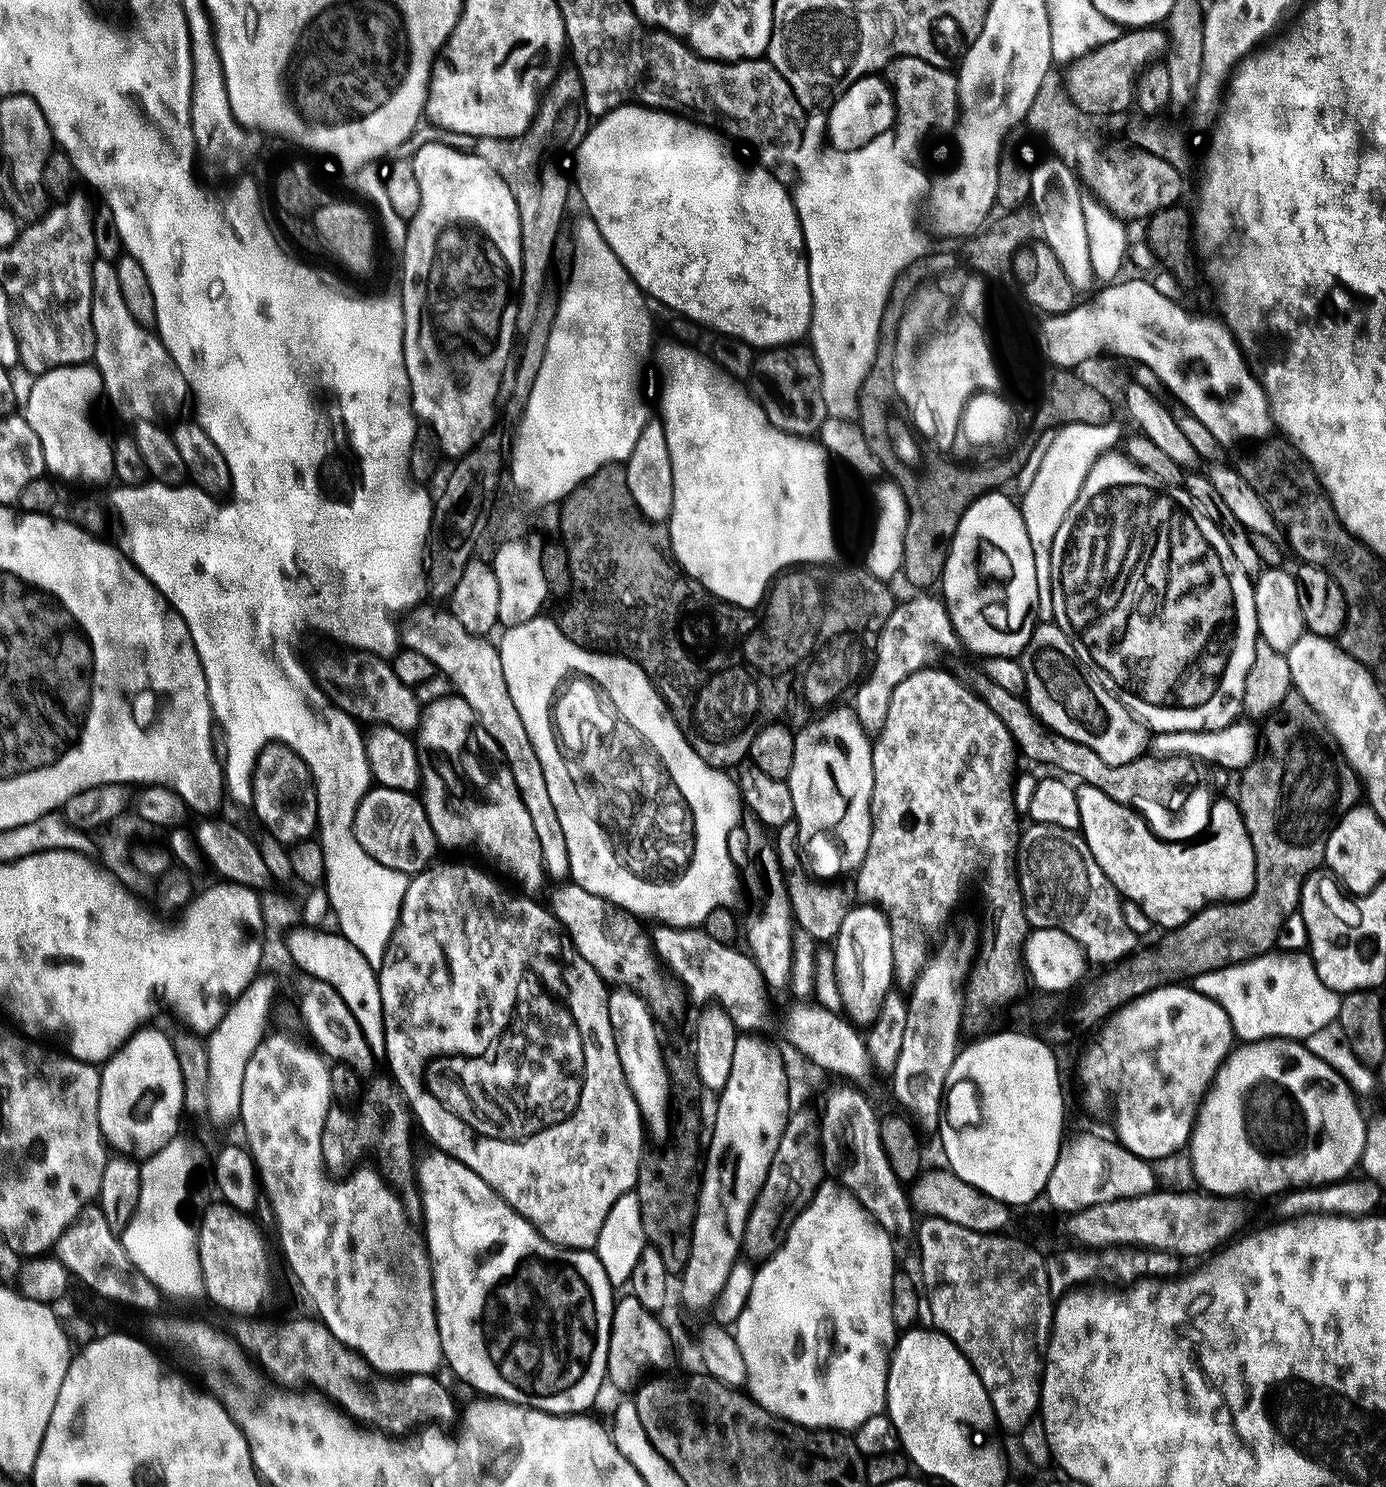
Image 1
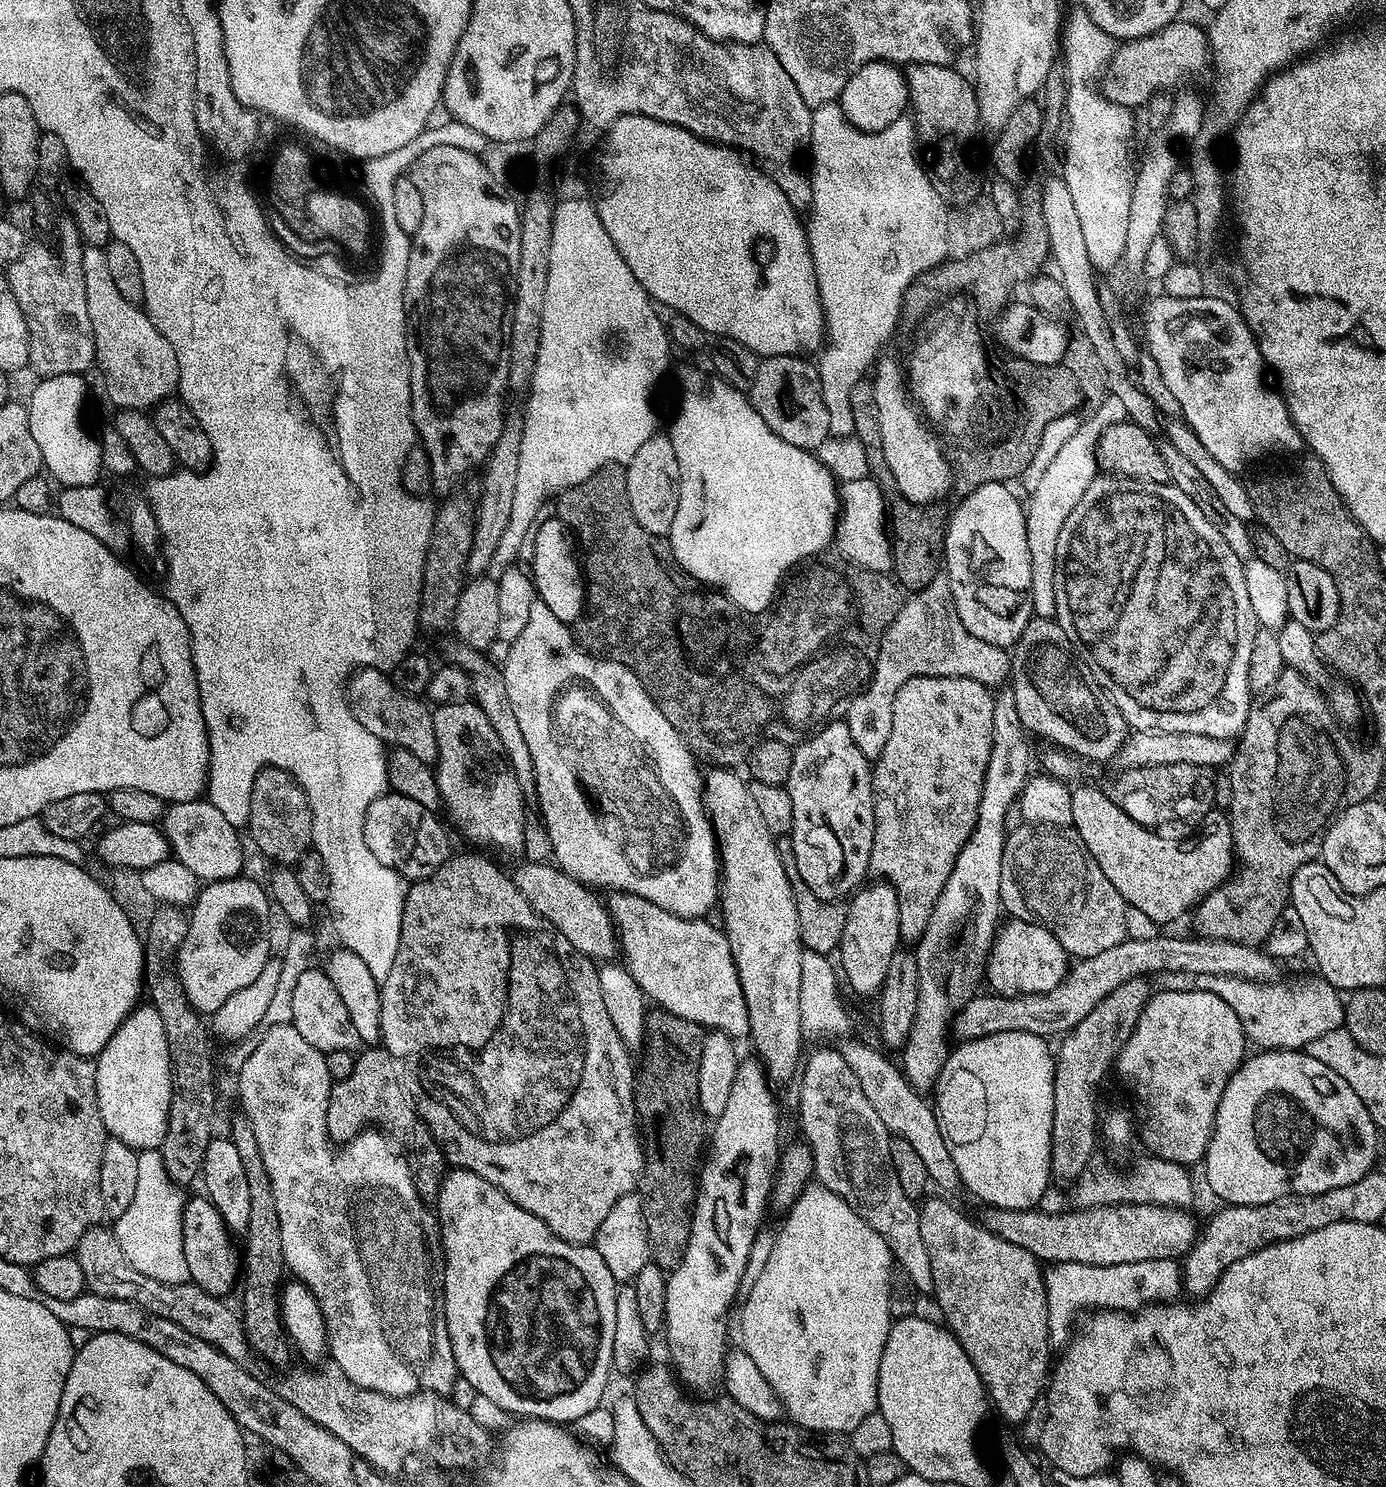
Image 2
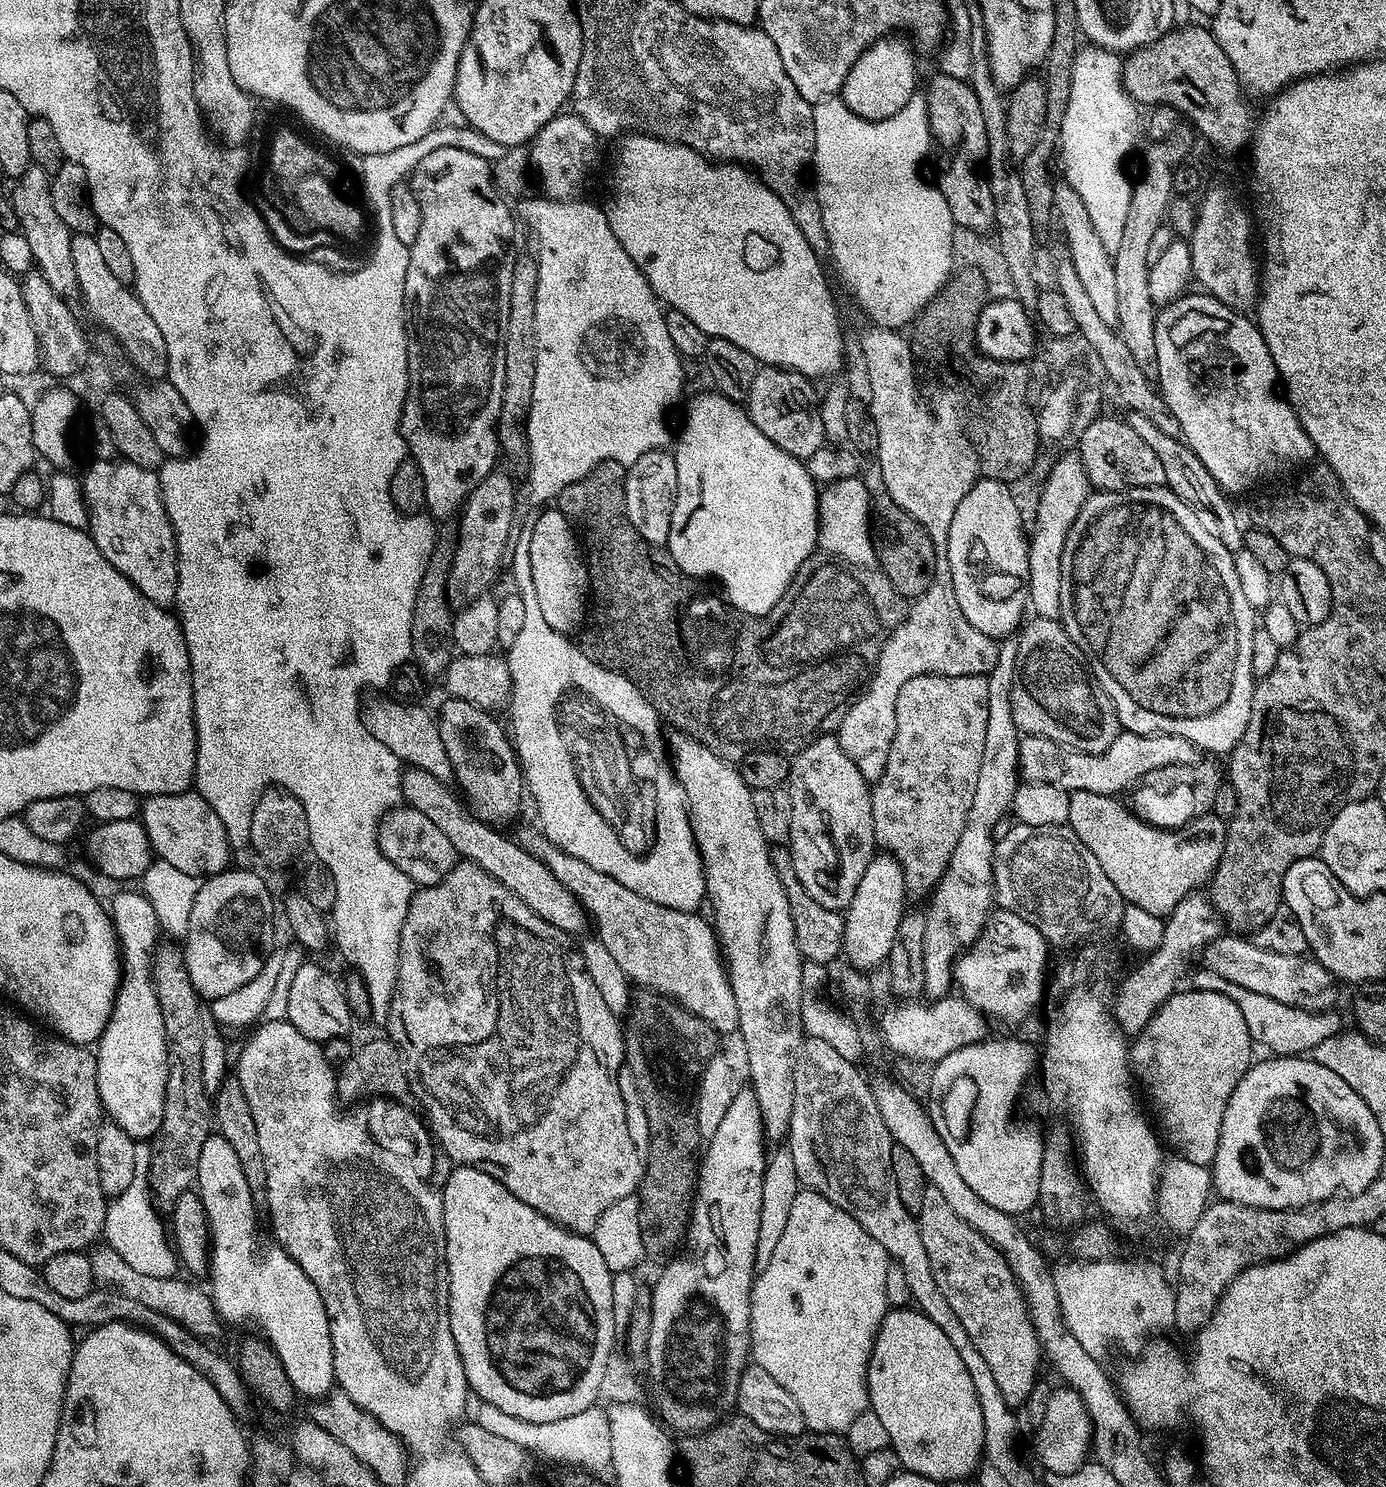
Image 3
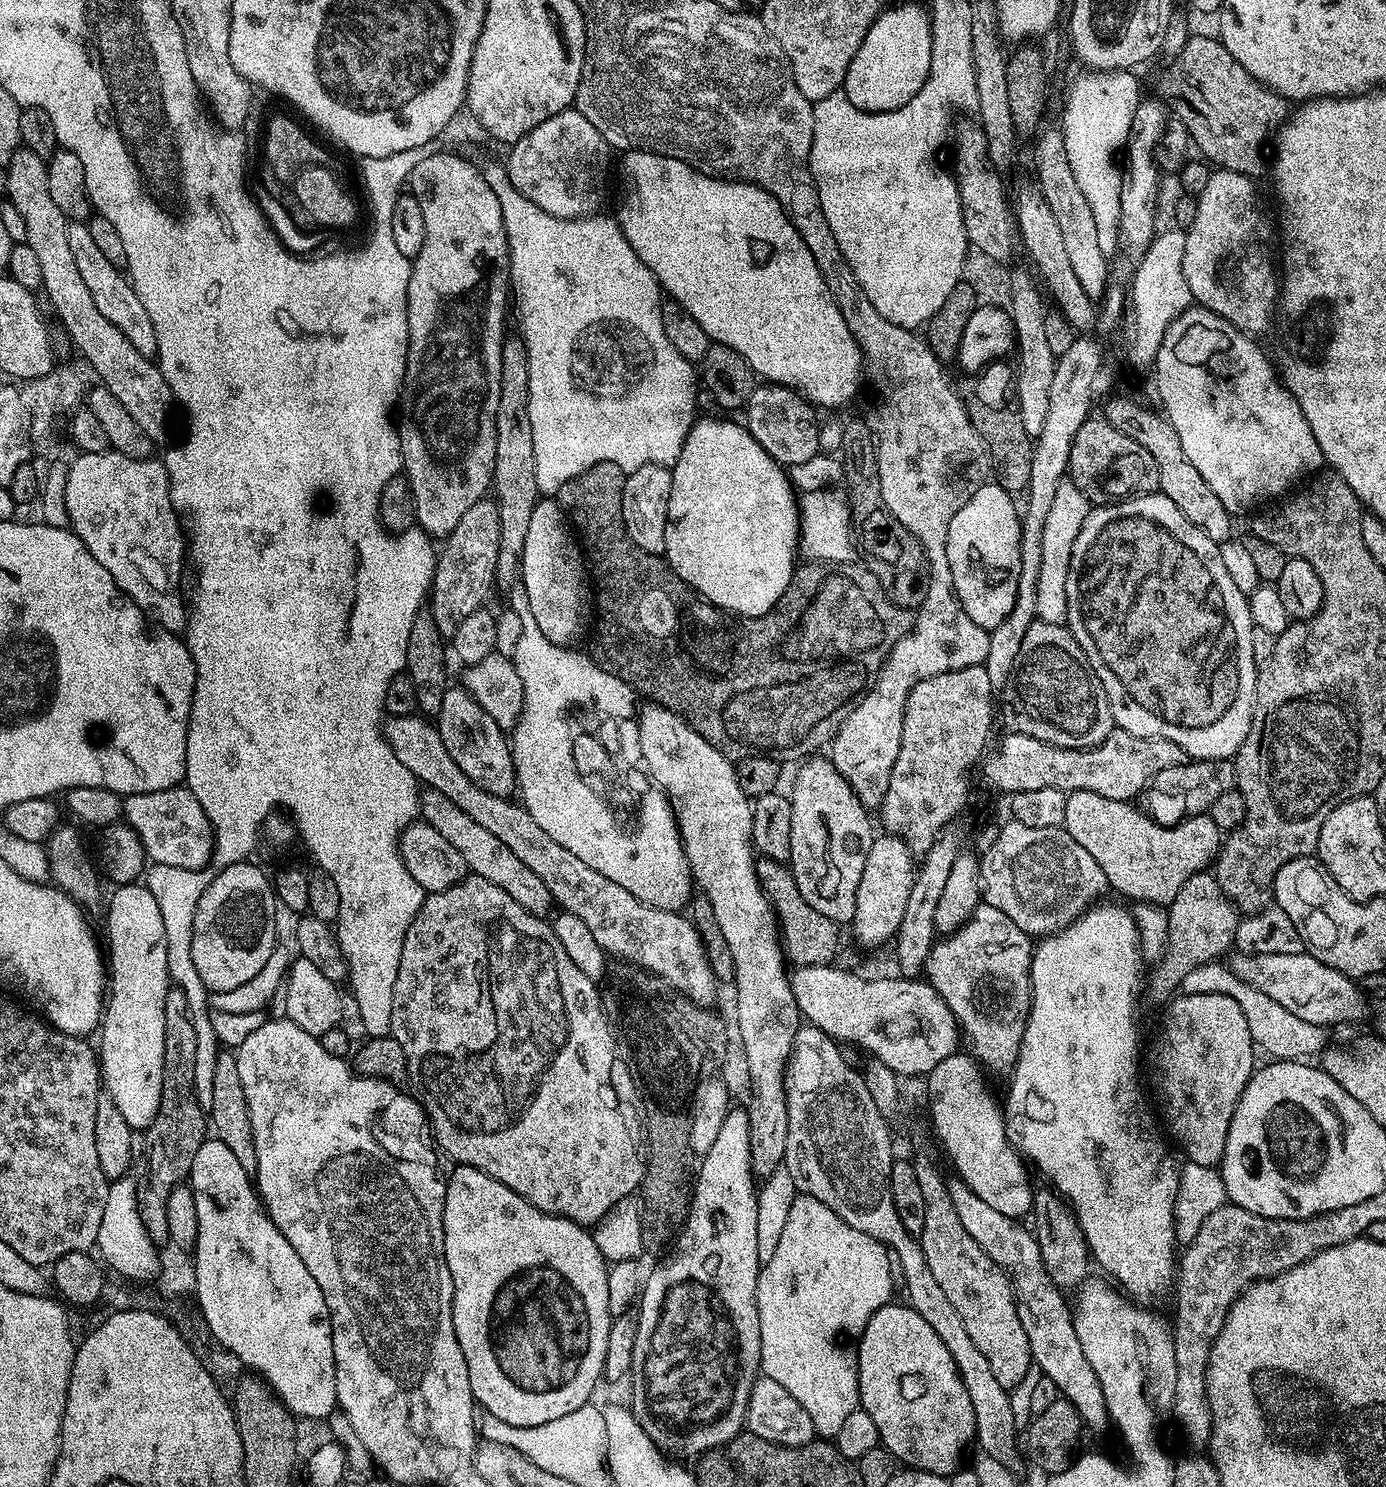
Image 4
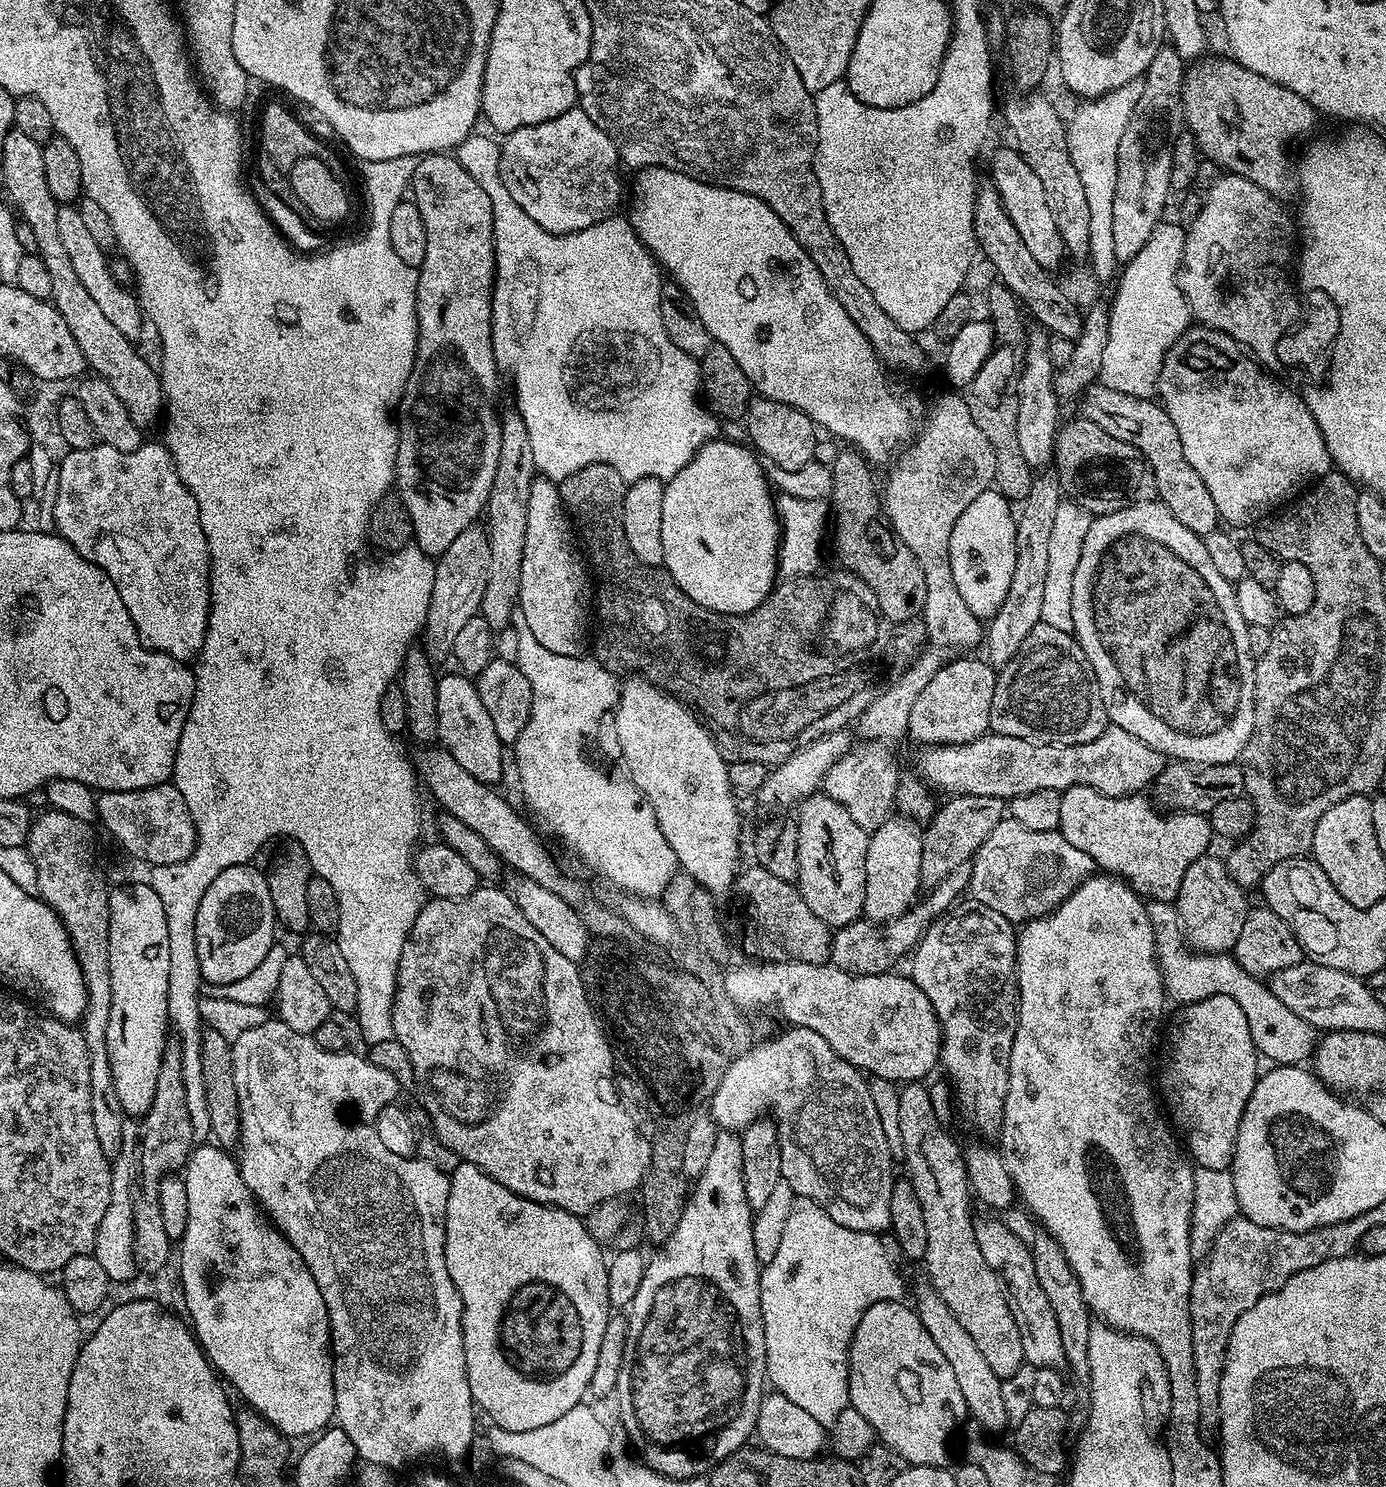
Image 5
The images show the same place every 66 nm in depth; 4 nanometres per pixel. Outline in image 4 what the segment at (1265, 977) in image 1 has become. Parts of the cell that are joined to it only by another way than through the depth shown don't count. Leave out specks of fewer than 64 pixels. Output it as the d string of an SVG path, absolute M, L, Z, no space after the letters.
M1213 962L1190 970L1182 985L1183 991L1187 994L1226 994L1226 998L1234 998L1234 1002L1242 1006L1242 1014L1246 1014L1246 1026L1250 1026L1253 1045L1259 1051L1261 1048L1262 1051L1269 1052L1273 1061L1304 1062L1309 1058L1319 1057L1329 1047L1329 1029L1325 1025L1306 1022L1303 1018L1290 1014L1290 1010L1278 1006L1274 998L1266 998L1262 990L1254 990L1249 984L1242 982L1242 978L1232 973L1231 967L1224 965L1223 968L1222 965L1223 963Z

